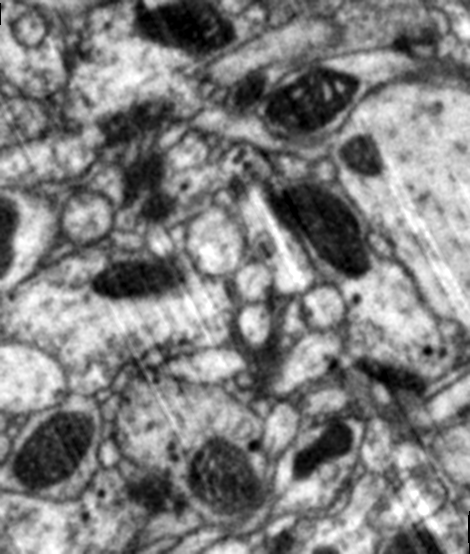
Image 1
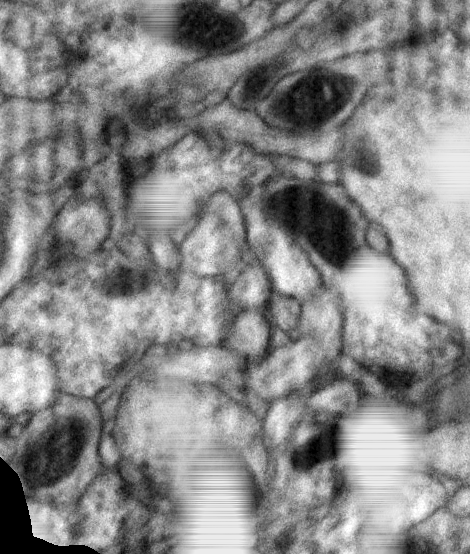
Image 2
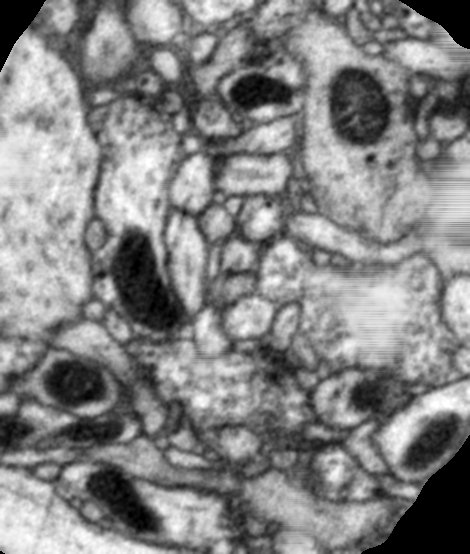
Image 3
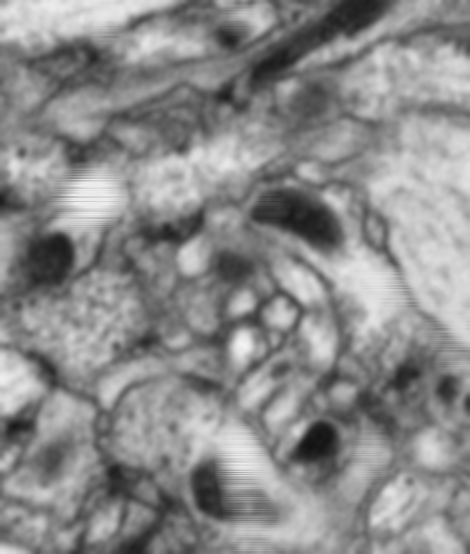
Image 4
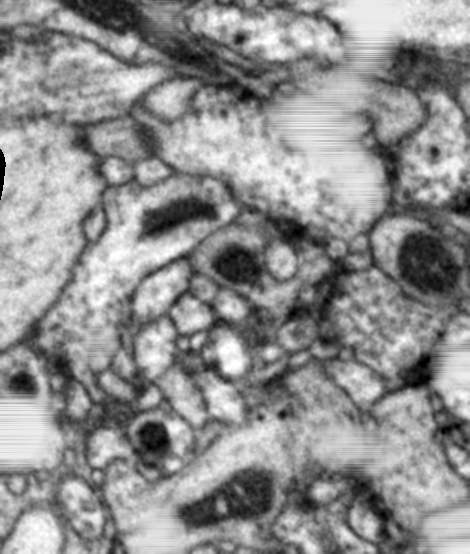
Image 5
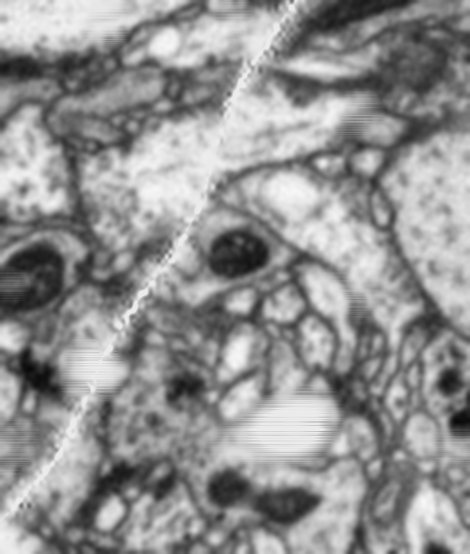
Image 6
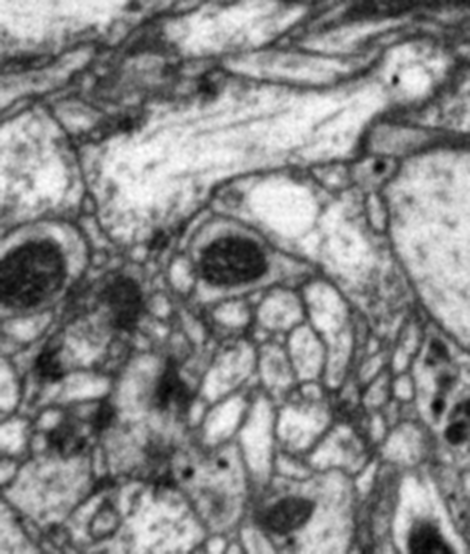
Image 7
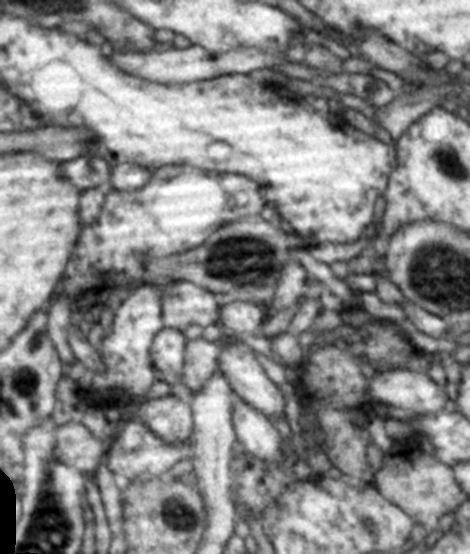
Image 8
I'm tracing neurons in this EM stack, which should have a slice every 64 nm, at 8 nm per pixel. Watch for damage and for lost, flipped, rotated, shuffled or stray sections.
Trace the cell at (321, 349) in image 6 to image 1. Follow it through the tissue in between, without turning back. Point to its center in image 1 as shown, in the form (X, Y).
(325, 307)

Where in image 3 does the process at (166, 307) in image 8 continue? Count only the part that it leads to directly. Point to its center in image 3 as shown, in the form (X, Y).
(216, 224)

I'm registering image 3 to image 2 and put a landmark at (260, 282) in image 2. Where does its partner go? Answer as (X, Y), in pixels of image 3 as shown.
(217, 259)

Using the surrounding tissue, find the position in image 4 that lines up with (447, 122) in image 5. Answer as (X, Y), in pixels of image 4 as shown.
(22, 122)

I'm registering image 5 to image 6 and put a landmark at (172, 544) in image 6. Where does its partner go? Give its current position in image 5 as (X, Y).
(302, 553)

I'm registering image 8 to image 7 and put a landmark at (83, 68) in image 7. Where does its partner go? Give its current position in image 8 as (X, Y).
(386, 68)

